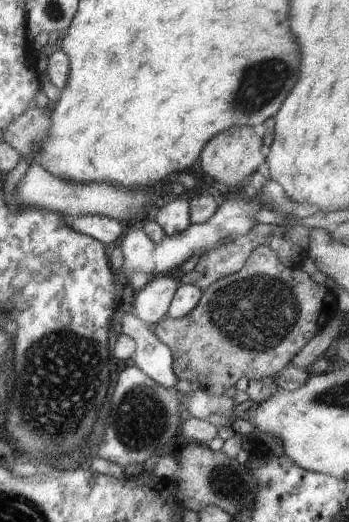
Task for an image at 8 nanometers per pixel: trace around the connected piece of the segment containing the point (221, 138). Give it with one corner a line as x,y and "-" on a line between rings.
232,126
217,132
200,152
200,166
205,173
227,187
238,186
242,179
255,171
255,167
263,161
263,155
259,153
261,139
253,133
252,126

